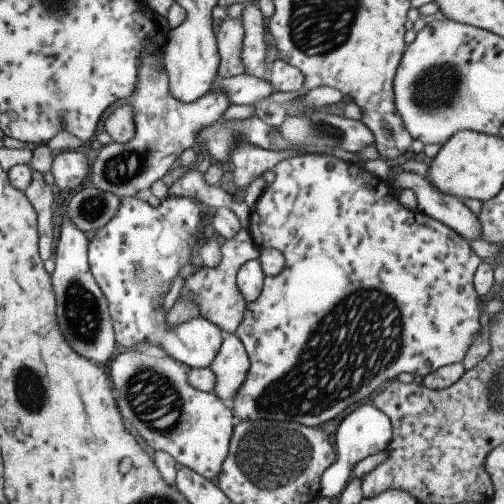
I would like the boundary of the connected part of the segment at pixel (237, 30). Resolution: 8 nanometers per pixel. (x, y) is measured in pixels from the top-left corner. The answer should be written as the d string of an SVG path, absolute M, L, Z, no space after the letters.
M225 18L218 25L215 33L220 66L218 77L230 78L246 72L242 64L242 42L244 40L244 26L242 19Z

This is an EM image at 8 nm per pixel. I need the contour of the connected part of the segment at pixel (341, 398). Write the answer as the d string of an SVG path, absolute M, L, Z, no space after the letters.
M312 153L281 160L273 168L267 185L250 209L248 230L260 250L264 247L275 247L284 256L286 264L284 270L278 272L278 276L265 277L258 298L247 304L244 318L236 331L250 360L246 380L234 396L232 406L236 418L242 421L292 421L310 427L320 427L324 422L340 416L346 408L364 402L372 392L382 388L389 380L396 379L400 372L424 377L440 367L462 362L468 348L482 330L480 316L484 299L476 292L473 284L474 273L482 259L478 254L474 254L470 241L448 228L446 224L438 222L436 218L424 214L422 210L403 207L386 181L380 181L374 174L362 170L354 162L346 162L328 154Z

